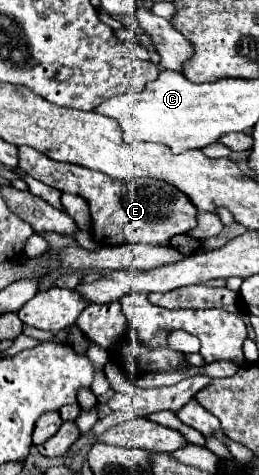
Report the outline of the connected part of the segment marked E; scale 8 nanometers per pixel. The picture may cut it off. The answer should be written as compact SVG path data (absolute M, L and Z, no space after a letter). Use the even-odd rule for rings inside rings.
M19 149L19 169L27 175L59 189L61 193L73 193L87 201L93 217L93 239L99 245L121 245L121 243L151 243L163 245L173 235L185 233L195 225L197 209L193 203L173 185L155 179L113 179L101 171L91 171L87 167L57 163L47 155L31 149Z

